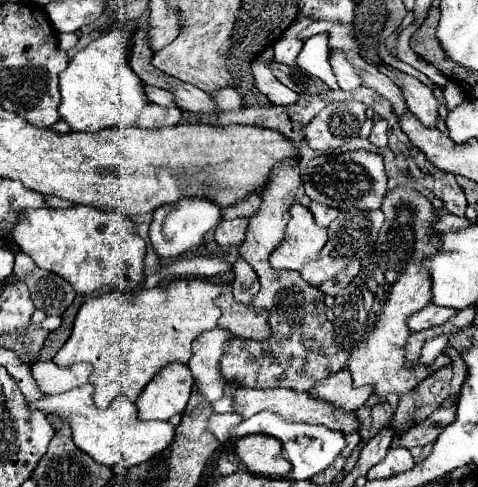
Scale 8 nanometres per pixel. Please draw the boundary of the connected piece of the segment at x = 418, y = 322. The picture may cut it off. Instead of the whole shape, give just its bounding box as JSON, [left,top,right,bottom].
[408,303,456,331]

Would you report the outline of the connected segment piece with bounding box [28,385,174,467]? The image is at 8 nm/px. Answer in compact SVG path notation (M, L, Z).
M74 387L60 395L44 395L42 399L28 403L30 409L38 409L48 415L56 415L64 419L72 429L72 439L78 449L88 453L96 463L102 465L124 465L134 467L148 461L152 455L168 447L174 435L174 425L168 421L140 421L136 417L136 407L132 401L124 397L116 397L108 409L98 409L92 399L94 387Z

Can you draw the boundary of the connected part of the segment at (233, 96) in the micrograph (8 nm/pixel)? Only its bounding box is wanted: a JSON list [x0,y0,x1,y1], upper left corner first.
[212,87,242,111]

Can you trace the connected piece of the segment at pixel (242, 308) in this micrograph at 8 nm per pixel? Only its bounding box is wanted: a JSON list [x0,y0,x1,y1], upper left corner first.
[216,285,270,341]

